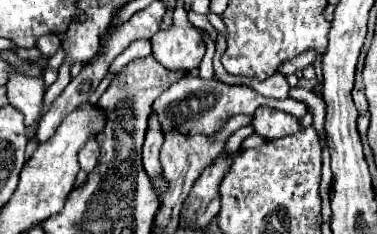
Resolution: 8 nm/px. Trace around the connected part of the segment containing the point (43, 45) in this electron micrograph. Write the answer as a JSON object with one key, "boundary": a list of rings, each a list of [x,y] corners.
{"boundary":[[[46,34],[46,36],[40,36],[38,42],[36,42],[36,48],[42,52],[42,54],[48,54],[48,56],[54,56],[56,50],[60,48],[60,40],[56,34]]]}

